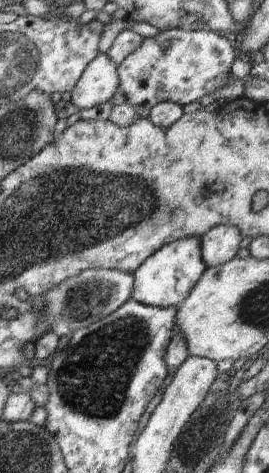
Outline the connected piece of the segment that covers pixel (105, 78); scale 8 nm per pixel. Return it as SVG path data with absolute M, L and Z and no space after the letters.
M106 53L97 54L83 69L75 87L70 91L69 103L85 109L107 102L118 90L116 65Z

